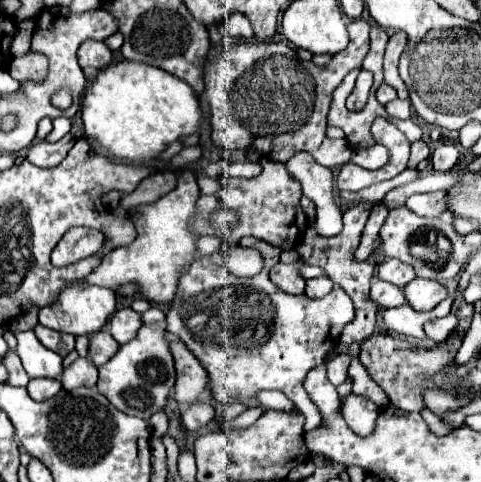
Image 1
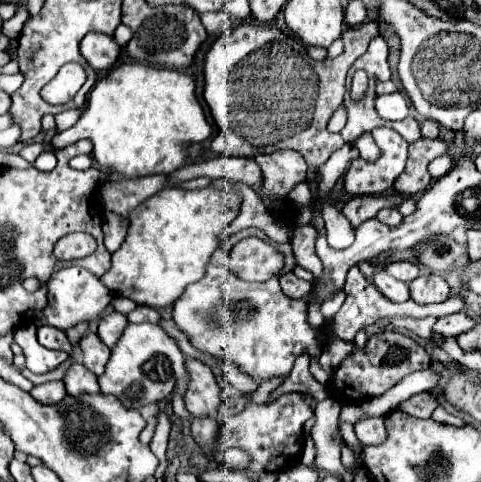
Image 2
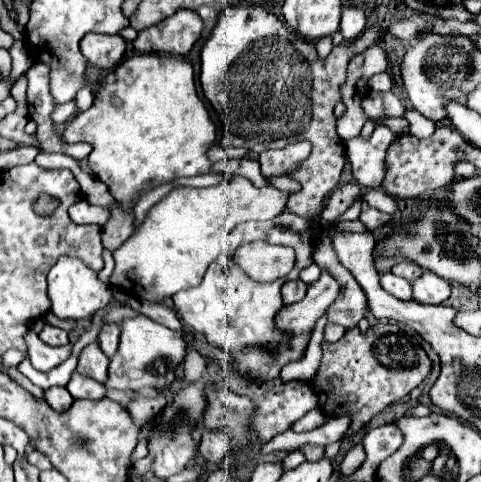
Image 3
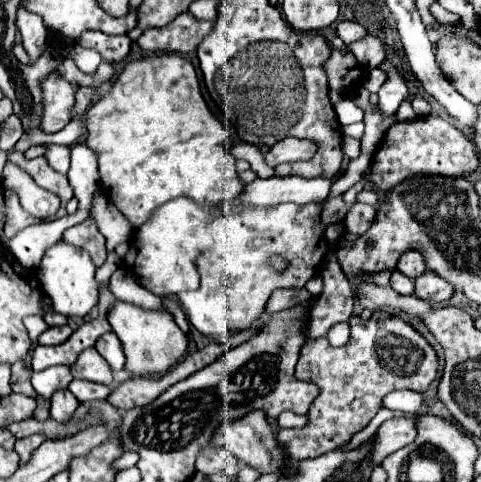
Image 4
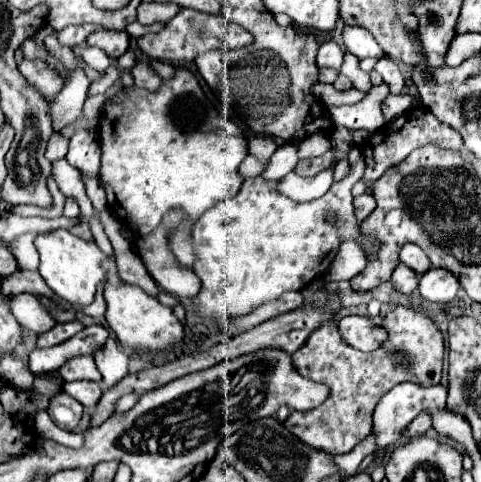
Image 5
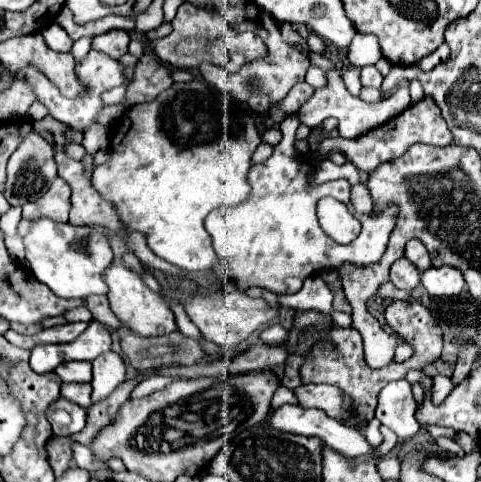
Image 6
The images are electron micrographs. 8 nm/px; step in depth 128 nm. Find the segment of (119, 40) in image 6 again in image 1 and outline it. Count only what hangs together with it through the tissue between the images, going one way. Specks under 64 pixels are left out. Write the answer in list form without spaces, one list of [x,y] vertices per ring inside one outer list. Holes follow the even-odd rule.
[[[88,40],[78,50],[78,62],[82,68],[102,70],[112,62],[112,50],[104,42]]]

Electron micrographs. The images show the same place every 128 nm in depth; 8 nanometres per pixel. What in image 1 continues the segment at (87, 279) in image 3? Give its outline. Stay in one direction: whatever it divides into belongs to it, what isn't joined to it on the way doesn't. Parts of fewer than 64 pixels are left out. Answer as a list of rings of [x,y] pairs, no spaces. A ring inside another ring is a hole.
[[[78,284],[74,288],[64,290],[58,300],[52,306],[44,306],[40,308],[40,324],[48,326],[52,330],[58,332],[68,332],[74,336],[92,336],[98,330],[104,328],[104,324],[108,322],[108,318],[112,316],[116,308],[116,294],[110,288],[102,288],[102,286],[90,286],[90,284]]]

